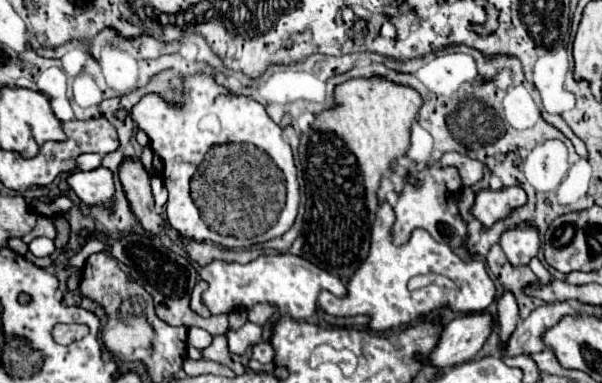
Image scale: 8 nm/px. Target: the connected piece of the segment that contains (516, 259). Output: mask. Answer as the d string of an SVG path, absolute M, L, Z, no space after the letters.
M521 225L507 229L501 235L499 245L503 247L511 265L527 265L539 249L539 229L535 225Z

